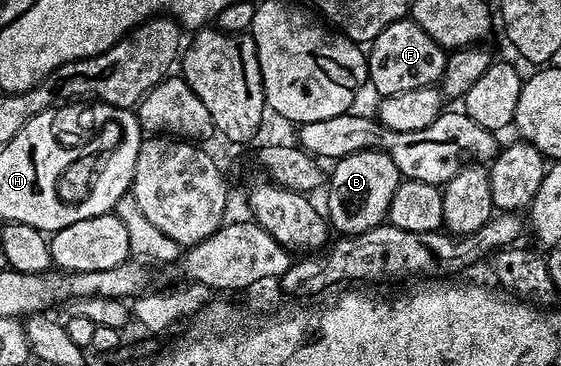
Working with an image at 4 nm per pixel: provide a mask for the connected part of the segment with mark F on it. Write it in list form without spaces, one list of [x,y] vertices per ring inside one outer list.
[[[408,17],[394,21],[386,29],[382,29],[382,33],[378,33],[378,37],[372,40],[366,54],[367,82],[372,83],[373,89],[380,97],[439,84],[448,64],[445,48],[439,47],[428,33]]]

